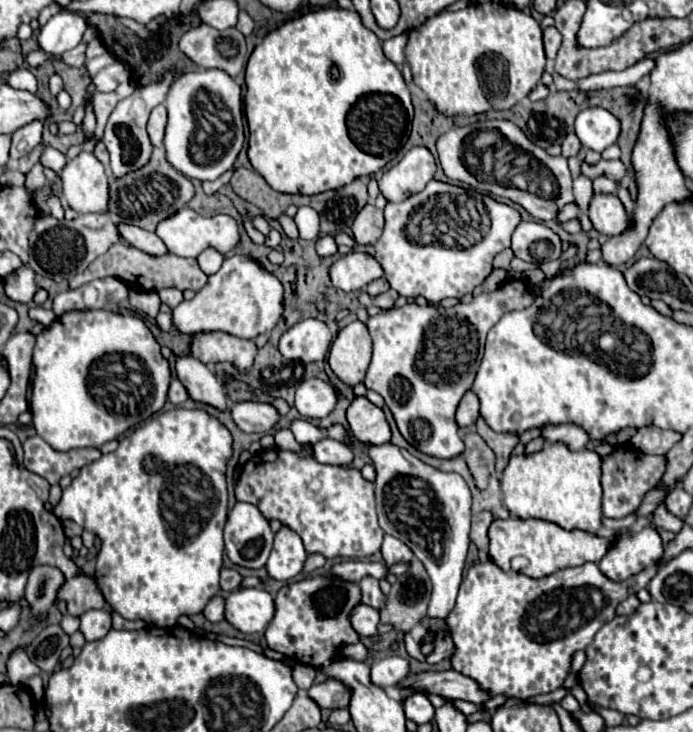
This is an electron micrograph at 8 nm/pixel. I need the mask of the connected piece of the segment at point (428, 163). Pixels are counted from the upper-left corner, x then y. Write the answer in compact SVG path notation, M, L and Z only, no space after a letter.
M413 147L397 165L383 173L379 189L387 201L403 201L419 193L435 175L435 157L427 147Z

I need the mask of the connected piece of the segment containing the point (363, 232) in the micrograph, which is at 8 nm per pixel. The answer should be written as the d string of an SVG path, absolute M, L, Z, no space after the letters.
M365 205L353 223L353 237L359 245L375 245L377 239L383 233L383 211L379 211L375 205Z

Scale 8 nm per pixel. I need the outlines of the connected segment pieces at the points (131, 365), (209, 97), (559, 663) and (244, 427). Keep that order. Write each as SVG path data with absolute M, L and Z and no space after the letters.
M105 309L69 311L57 317L45 331L35 337L33 349L33 383L31 383L31 417L37 435L55 451L81 447L101 447L117 439L129 427L157 413L167 399L171 379L169 363L159 351L159 343L147 325L133 315L119 315Z
M199 69L181 75L169 89L165 107L169 113L165 129L167 161L183 175L199 181L215 181L233 163L243 147L241 87L219 69Z
M487 559L485 563L477 563L467 571L467 577L463 579L459 589L457 605L445 619L449 625L449 633L455 641L455 655L451 657L453 669L475 679L491 695L505 693L507 697L529 699L541 693L551 693L559 689L569 675L571 655L575 651L585 649L593 641L595 633L615 617L617 605L629 595L647 587L647 583L655 577L661 565L663 563L657 561L655 565L645 567L641 573L625 581L609 581L599 571L597 563L567 567L543 579L531 579L525 575L509 577L491 559Z
M235 403L231 407L233 421L245 433L269 433L277 427L279 411L269 403Z

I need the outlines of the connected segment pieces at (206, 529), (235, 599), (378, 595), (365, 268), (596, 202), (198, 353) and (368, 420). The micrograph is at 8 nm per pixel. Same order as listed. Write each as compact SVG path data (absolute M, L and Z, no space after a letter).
M175 407L171 411L161 413L159 417L151 419L147 425L135 429L131 435L123 437L119 441L117 451L103 455L99 461L89 463L85 467L81 467L79 475L73 479L73 483L63 491L63 499L61 503L53 509L53 513L63 521L63 519L71 519L77 525L81 525L83 529L91 531L95 537L101 539L101 549L97 553L97 563L95 563L95 583L101 589L105 601L109 603L109 607L113 611L117 611L121 617L125 619L143 619L147 623L155 623L157 627L173 627L179 615L187 615L193 617L197 613L201 613L207 605L207 601L217 595L219 591L219 573L221 573L221 565L223 565L223 525L227 521L227 483L225 483L225 471L227 471L227 463L233 455L233 437L231 431L215 417L211 417L209 413L205 413L203 409L183 409L183 407Z
M237 589L227 595L225 619L243 633L261 633L273 619L275 605L265 589Z
M365 577L365 579L361 579L359 587L361 587L361 593L363 593L363 603L365 603L365 605L371 603L371 607L375 607L375 609L383 609L383 607L385 607L387 597L381 593L377 579Z
M355 251L335 261L329 267L329 277L331 283L343 291L361 291L371 281L383 277L383 269L369 253Z
M593 193L589 203L589 219L593 229L603 235L619 235L631 225L631 217L625 213L617 195Z
M223 331L195 333L191 339L191 355L205 365L227 361L237 367L239 373L249 373L257 355L257 345L255 341L239 339Z
M355 397L347 409L347 423L361 443L383 445L391 439L391 429L383 411L367 397Z

